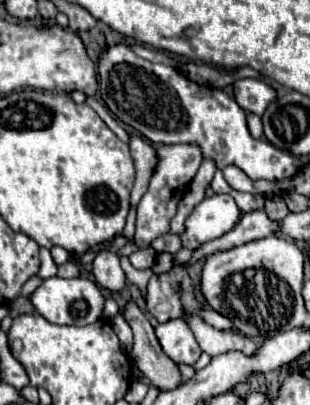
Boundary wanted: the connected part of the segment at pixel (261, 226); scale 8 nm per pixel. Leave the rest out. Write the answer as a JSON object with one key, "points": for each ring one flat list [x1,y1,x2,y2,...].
{"points":[[264,210,248,212,240,218,240,222,228,234,222,234,220,238,214,238,212,242,206,242,204,246,200,246,194,252,190,264,198,262,202,256,208,256,208,254,214,254,220,250,230,250,234,246,240,246,240,244,246,244,246,242,252,242,258,238,266,238,270,234,278,234,278,230,280,230,280,222,270,220]]}

